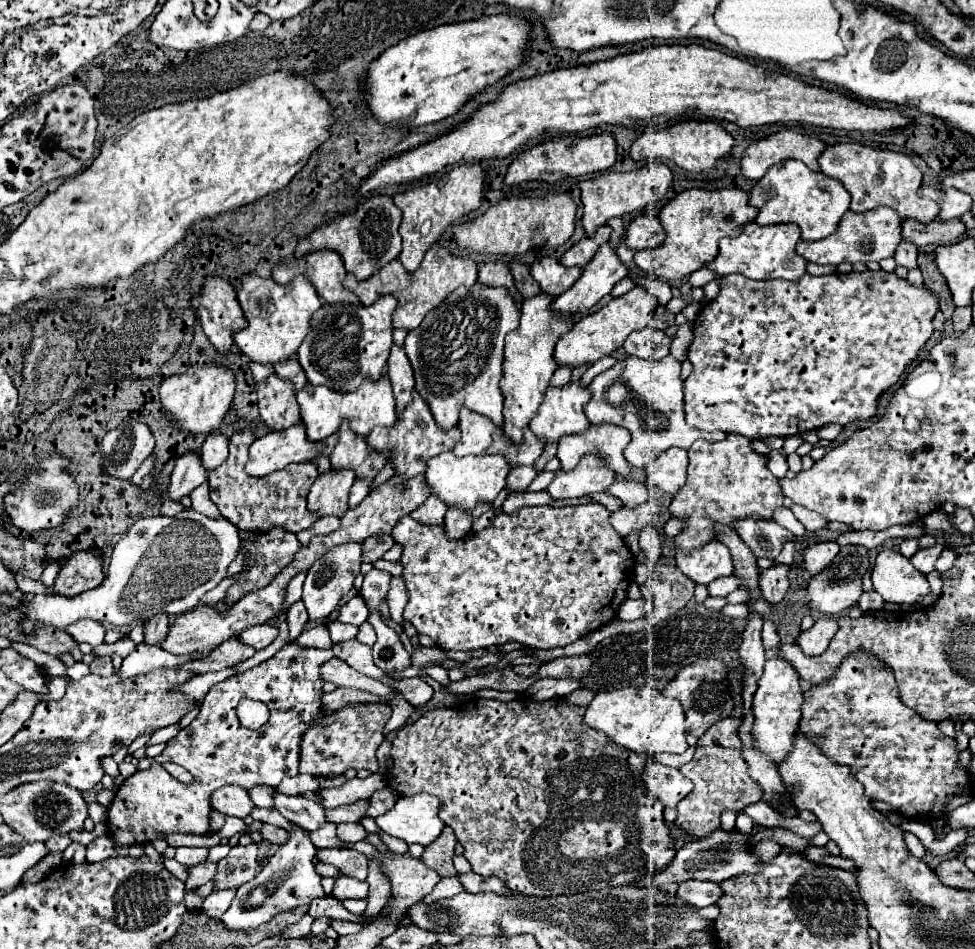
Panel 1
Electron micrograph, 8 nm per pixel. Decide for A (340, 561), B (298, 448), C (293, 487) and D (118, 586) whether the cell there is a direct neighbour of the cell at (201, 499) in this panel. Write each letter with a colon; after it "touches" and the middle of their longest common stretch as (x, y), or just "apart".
A: apart
B: apart
C: touches (212, 500)
D: touches (204, 514)

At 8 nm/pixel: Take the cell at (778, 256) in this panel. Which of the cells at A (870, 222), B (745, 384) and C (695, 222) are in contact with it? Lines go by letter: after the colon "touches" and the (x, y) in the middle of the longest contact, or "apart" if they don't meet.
A: touches (798, 254)
B: touches (763, 279)
C: touches (725, 237)

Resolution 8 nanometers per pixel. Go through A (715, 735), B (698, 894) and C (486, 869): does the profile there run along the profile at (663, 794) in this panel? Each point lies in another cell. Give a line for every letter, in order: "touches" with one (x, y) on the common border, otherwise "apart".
A: touches (692, 788)
B: apart
C: touches (659, 800)

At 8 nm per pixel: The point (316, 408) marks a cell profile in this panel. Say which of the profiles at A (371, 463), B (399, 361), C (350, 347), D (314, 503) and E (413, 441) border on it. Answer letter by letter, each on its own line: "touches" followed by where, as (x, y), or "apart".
A: touches (350, 429)
B: touches (392, 393)
C: touches (345, 392)
D: apart
E: touches (384, 426)

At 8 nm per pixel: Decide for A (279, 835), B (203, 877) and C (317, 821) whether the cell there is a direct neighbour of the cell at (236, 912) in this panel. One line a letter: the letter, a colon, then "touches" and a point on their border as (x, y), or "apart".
A: touches (284, 840)
B: apart
C: touches (302, 828)

